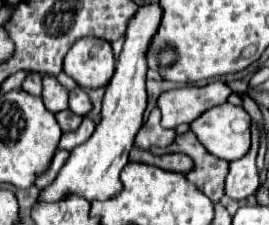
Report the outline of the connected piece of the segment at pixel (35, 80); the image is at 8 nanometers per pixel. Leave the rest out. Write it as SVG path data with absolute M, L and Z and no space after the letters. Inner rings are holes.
M29 74L27 80L23 82L23 90L33 94L33 96L41 96L43 92L43 84L41 84L41 76L39 74Z

